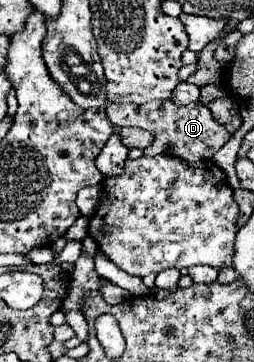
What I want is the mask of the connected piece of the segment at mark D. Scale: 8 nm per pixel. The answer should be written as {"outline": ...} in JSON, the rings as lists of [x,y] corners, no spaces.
{"outline":[[[159,100],[149,104],[109,104],[107,106],[107,118],[115,124],[117,114],[117,126],[137,126],[147,132],[153,132],[153,144],[145,148],[147,156],[153,154],[165,154],[171,152],[185,160],[209,160],[213,154],[233,136],[225,124],[217,122],[211,110],[199,102],[195,104],[175,104],[173,100]]]}

